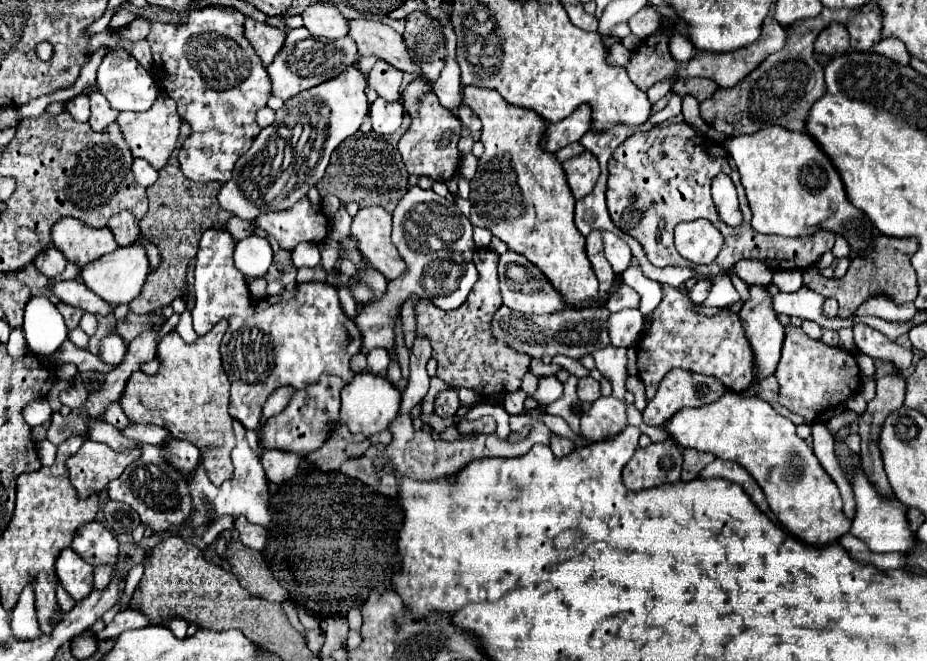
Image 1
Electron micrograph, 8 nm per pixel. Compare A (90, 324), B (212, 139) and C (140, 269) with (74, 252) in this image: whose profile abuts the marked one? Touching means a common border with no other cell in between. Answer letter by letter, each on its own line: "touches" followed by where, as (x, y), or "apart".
A: apart
B: apart
C: touches (100, 257)

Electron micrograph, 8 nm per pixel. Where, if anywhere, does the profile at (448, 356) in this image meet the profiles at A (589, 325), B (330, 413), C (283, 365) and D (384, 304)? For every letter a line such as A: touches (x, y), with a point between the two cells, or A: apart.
A: touches (503, 342)
B: apart
C: apart
D: touches (468, 292)

